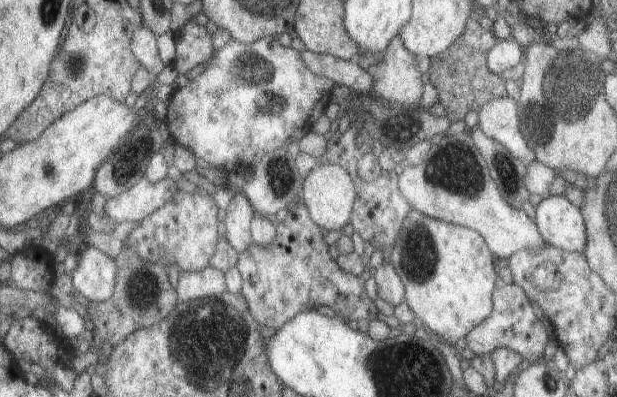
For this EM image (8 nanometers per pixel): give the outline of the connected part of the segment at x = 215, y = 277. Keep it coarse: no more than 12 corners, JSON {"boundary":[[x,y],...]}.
{"boundary":[[215,266],[177,274],[181,302],[223,296],[227,274]]}

